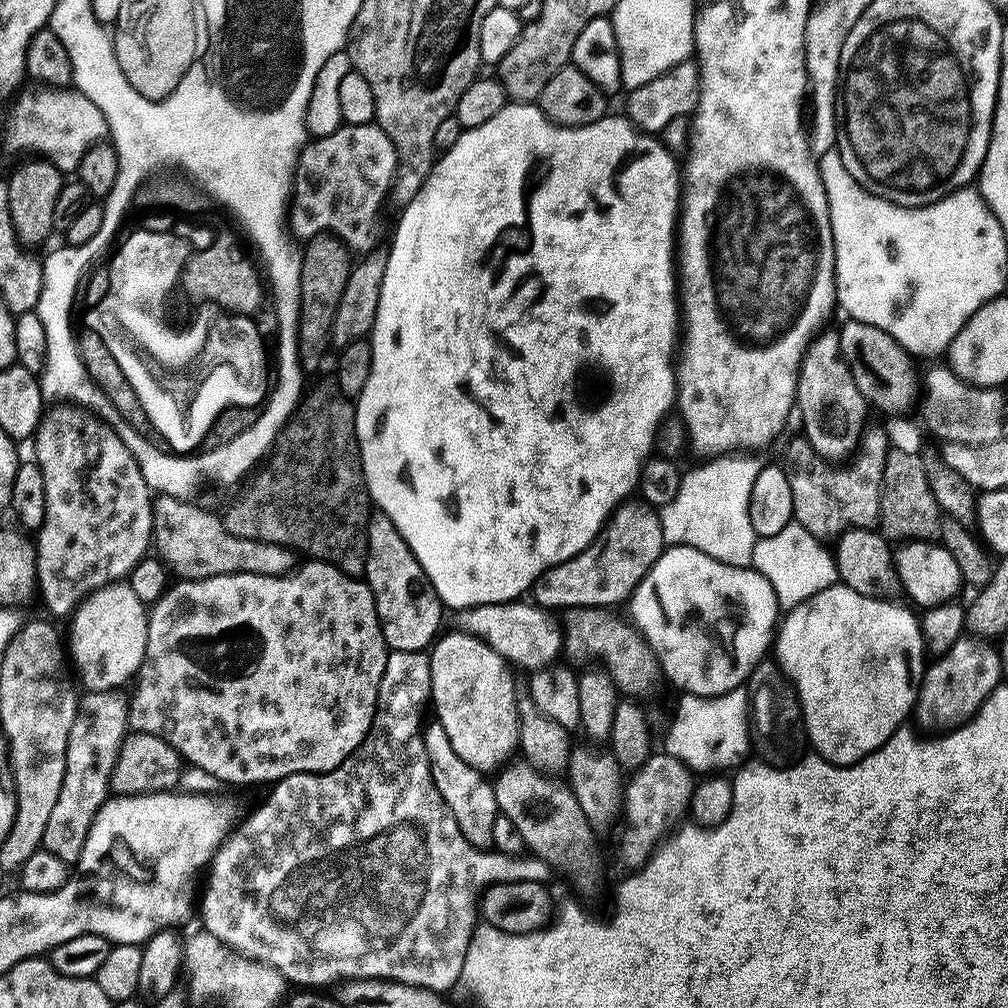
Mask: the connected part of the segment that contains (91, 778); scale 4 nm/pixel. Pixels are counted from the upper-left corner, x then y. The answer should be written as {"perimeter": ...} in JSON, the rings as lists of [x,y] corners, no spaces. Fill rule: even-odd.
{"perimeter":[[[116,690],[85,691],[79,705],[79,715],[70,727],[69,742],[66,744],[65,776],[42,839],[42,848],[67,866],[75,866],[79,862],[90,826],[110,796],[109,774],[116,761],[117,750],[130,728],[128,704],[125,697],[123,700],[119,694]]]}

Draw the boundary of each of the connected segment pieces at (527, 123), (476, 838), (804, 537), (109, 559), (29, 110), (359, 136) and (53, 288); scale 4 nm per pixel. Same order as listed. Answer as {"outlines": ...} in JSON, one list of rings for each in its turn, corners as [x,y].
{"outlines":[[[[509,102],[509,103],[507,103],[507,104],[505,104],[505,106],[504,106],[504,108],[503,108],[503,109],[502,109],[502,110],[498,110],[498,114],[494,114],[494,118],[490,118],[490,122],[482,122],[482,126],[478,126],[478,127],[477,127],[477,128],[469,128],[469,129],[467,129],[467,130],[464,130],[464,131],[461,131],[461,134],[460,134],[460,137],[459,137],[459,138],[458,138],[458,142],[454,142],[454,146],[453,146],[453,147],[452,147],[452,148],[451,148],[451,149],[450,149],[450,150],[449,150],[449,151],[448,151],[448,152],[445,152],[445,153],[443,153],[443,155],[441,155],[441,156],[440,156],[440,157],[439,157],[439,159],[437,159],[437,160],[436,160],[436,161],[435,161],[435,163],[433,163],[433,165],[432,165],[432,173],[430,173],[430,174],[429,174],[429,175],[428,175],[428,177],[427,177],[427,178],[426,178],[426,182],[425,182],[425,183],[424,183],[424,185],[423,185],[423,186],[422,186],[422,190],[418,190],[418,194],[414,194],[414,198],[413,198],[413,199],[412,199],[412,200],[411,200],[411,201],[410,201],[410,203],[408,203],[408,204],[407,204],[407,206],[406,206],[406,207],[404,207],[404,208],[403,208],[403,210],[402,210],[402,211],[401,211],[401,212],[400,212],[400,213],[399,213],[399,216],[400,216],[400,225],[398,225],[398,226],[397,226],[397,228],[396,228],[396,237],[394,237],[394,238],[393,238],[393,240],[392,240],[392,244],[391,244],[391,243],[390,243],[390,249],[389,249],[389,251],[388,251],[388,265],[387,265],[387,266],[386,266],[386,278],[382,278],[382,294],[381,294],[381,295],[380,295],[380,301],[379,301],[379,302],[378,302],[378,314],[377,314],[377,315],[376,315],[376,321],[375,321],[375,322],[374,322],[374,326],[373,326],[373,327],[372,327],[372,331],[371,331],[371,333],[370,333],[370,343],[371,343],[371,345],[372,345],[372,365],[371,365],[371,366],[370,366],[370,378],[366,378],[366,386],[365,386],[365,387],[364,387],[364,388],[363,388],[363,389],[362,389],[362,390],[361,390],[361,392],[360,392],[360,395],[359,395],[359,397],[358,397],[358,399],[357,399],[357,400],[356,400],[356,401],[355,401],[355,406],[356,406],[356,441],[358,441],[358,443],[359,443],[359,444],[360,444],[360,457],[361,457],[361,458],[362,458],[362,466],[363,466],[363,467],[364,467],[364,481],[365,481],[365,482],[366,482],[366,486],[367,486],[367,487],[368,487],[368,495],[369,495],[369,497],[370,497],[370,500],[371,500],[371,503],[372,503],[372,504],[373,504],[373,505],[375,505],[375,507],[376,507],[376,508],[377,508],[377,509],[379,509],[379,511],[380,511],[380,512],[381,512],[381,513],[383,513],[383,515],[385,515],[385,516],[388,516],[388,517],[389,517],[389,518],[390,518],[390,522],[394,522],[394,526],[395,526],[395,527],[396,527],[396,529],[397,529],[397,530],[398,530],[398,534],[402,534],[402,538],[403,538],[403,539],[404,539],[404,541],[406,541],[406,543],[407,543],[407,544],[408,544],[408,545],[409,545],[409,546],[410,546],[410,550],[411,550],[411,551],[412,551],[412,553],[413,553],[413,554],[414,554],[414,555],[415,555],[415,556],[416,556],[416,557],[417,557],[417,558],[418,558],[418,562],[419,562],[419,563],[420,563],[420,565],[421,565],[421,566],[422,566],[422,570],[423,570],[423,571],[424,571],[424,573],[426,573],[426,575],[428,575],[428,580],[429,580],[429,581],[430,581],[430,582],[431,582],[431,583],[432,583],[432,585],[433,585],[433,586],[434,586],[434,590],[435,590],[435,591],[436,591],[436,592],[437,592],[437,594],[438,594],[438,595],[440,595],[440,602],[441,602],[441,605],[443,605],[443,607],[444,607],[444,608],[445,608],[445,609],[448,609],[448,608],[456,608],[456,609],[455,609],[455,610],[471,610],[471,609],[473,609],[473,608],[478,608],[478,607],[481,607],[481,606],[503,606],[503,605],[505,605],[505,604],[507,604],[507,603],[509,603],[509,602],[516,602],[516,601],[519,601],[519,600],[520,600],[520,599],[521,599],[521,597],[523,597],[523,596],[520,596],[520,595],[522,595],[522,594],[523,594],[523,592],[524,592],[524,595],[525,595],[525,593],[527,593],[527,592],[528,592],[528,591],[529,591],[529,589],[531,589],[531,587],[532,587],[532,585],[533,585],[533,584],[535,584],[535,582],[536,582],[536,579],[537,579],[537,578],[539,578],[539,576],[540,576],[540,575],[541,575],[541,574],[543,574],[543,572],[545,572],[545,571],[546,571],[546,570],[547,570],[547,568],[552,568],[552,567],[553,567],[553,566],[555,566],[555,565],[556,565],[556,564],[561,564],[561,563],[562,563],[562,562],[566,562],[566,561],[567,561],[567,560],[570,560],[570,559],[572,559],[572,557],[574,557],[574,556],[576,556],[576,555],[578,555],[578,553],[579,553],[579,552],[581,552],[581,551],[582,551],[582,550],[586,550],[586,549],[587,549],[587,548],[588,548],[588,547],[590,547],[590,546],[591,546],[591,544],[592,544],[592,541],[593,541],[593,540],[595,540],[595,539],[596,539],[596,537],[597,537],[597,536],[599,536],[599,535],[600,535],[600,530],[601,530],[601,528],[603,528],[603,527],[604,527],[604,522],[605,522],[605,520],[607,520],[607,519],[608,519],[608,517],[609,517],[609,516],[611,516],[611,515],[612,515],[612,512],[613,512],[613,511],[614,511],[614,509],[615,509],[615,508],[616,508],[616,505],[618,505],[618,504],[623,504],[623,503],[624,503],[624,501],[625,501],[625,500],[626,500],[626,499],[627,499],[627,498],[628,498],[628,497],[631,497],[631,496],[632,496],[632,495],[633,495],[633,492],[634,492],[634,489],[635,489],[635,488],[636,488],[636,487],[637,487],[637,485],[639,485],[639,482],[640,482],[640,467],[642,467],[642,466],[643,466],[643,464],[644,464],[644,462],[645,462],[645,460],[647,460],[647,459],[649,459],[649,456],[650,456],[650,453],[651,453],[651,452],[652,452],[652,451],[653,451],[653,448],[654,448],[654,445],[655,445],[655,443],[656,443],[656,430],[657,430],[657,428],[659,428],[659,427],[660,427],[660,422],[661,422],[661,420],[663,420],[663,419],[664,419],[664,417],[665,417],[665,416],[667,416],[667,415],[669,415],[669,413],[671,413],[671,412],[672,412],[672,411],[673,411],[673,408],[674,408],[674,405],[675,405],[675,404],[676,404],[676,403],[677,403],[677,398],[676,398],[676,374],[675,374],[675,371],[674,371],[674,360],[673,360],[673,357],[672,357],[672,360],[671,360],[671,358],[670,358],[670,357],[668,357],[668,355],[670,355],[670,354],[671,354],[671,352],[672,352],[672,355],[673,355],[673,352],[674,352],[674,344],[673,344],[673,348],[672,348],[672,342],[673,342],[673,341],[674,341],[674,340],[675,340],[675,338],[676,338],[676,341],[677,341],[677,338],[678,338],[678,298],[677,298],[677,294],[678,294],[678,284],[677,284],[677,281],[676,281],[676,280],[675,280],[675,277],[674,277],[674,231],[675,231],[675,230],[676,230],[676,229],[677,229],[677,226],[678,226],[678,222],[677,222],[677,220],[678,220],[678,203],[679,203],[679,196],[680,196],[680,193],[681,193],[681,191],[682,191],[682,178],[681,178],[681,175],[680,175],[680,174],[679,174],[679,173],[678,173],[678,160],[675,160],[675,158],[674,158],[674,157],[672,157],[672,156],[671,156],[671,154],[670,154],[670,153],[668,153],[668,152],[667,152],[667,150],[666,150],[666,149],[664,149],[664,148],[663,148],[663,146],[662,146],[662,145],[660,145],[660,144],[659,144],[659,142],[658,142],[658,141],[656,141],[656,140],[658,140],[658,139],[657,139],[657,137],[656,137],[656,136],[655,136],[655,135],[652,135],[652,134],[645,134],[645,133],[644,133],[644,132],[642,132],[642,131],[639,131],[639,130],[637,130],[637,129],[636,129],[636,128],[634,128],[634,127],[633,127],[633,125],[632,125],[632,123],[631,123],[631,121],[630,121],[630,120],[629,120],[629,119],[627,119],[627,118],[625,118],[625,117],[624,117],[624,116],[623,116],[623,115],[620,115],[620,114],[619,114],[619,116],[612,116],[612,115],[613,115],[613,114],[605,114],[605,116],[604,116],[604,117],[603,117],[603,118],[601,118],[601,119],[600,119],[600,120],[599,120],[599,121],[598,121],[598,122],[594,122],[594,123],[593,123],[593,124],[587,124],[587,125],[586,125],[586,126],[582,126],[582,127],[581,127],[581,128],[562,128],[562,127],[560,127],[560,125],[559,125],[559,124],[554,124],[554,123],[552,123],[552,121],[551,121],[551,120],[549,120],[549,119],[548,119],[548,117],[547,117],[547,116],[545,116],[545,115],[544,115],[544,113],[543,113],[543,112],[541,112],[541,111],[540,111],[540,109],[539,109],[539,107],[537,107],[537,105],[536,105],[536,104],[535,104],[535,103],[532,103],[532,102]]],[[[438,722],[423,731],[424,745],[428,751],[428,761],[432,767],[432,777],[434,786],[438,786],[438,794],[450,806],[450,814],[454,814],[454,822],[458,822],[458,830],[475,848],[488,850],[492,848],[494,838],[494,822],[498,815],[496,807],[496,790],[488,782],[489,777],[485,773],[479,772],[474,766],[462,762],[458,754],[450,746],[450,738],[446,738],[446,730]]],[[[798,523],[787,524],[778,530],[778,534],[761,536],[754,546],[752,567],[763,574],[766,582],[776,595],[776,603],[781,609],[791,610],[802,601],[810,599],[814,594],[826,590],[837,583],[836,562],[831,551],[806,526]]],[[[60,402],[57,408],[49,407],[44,415],[40,418],[40,424],[36,428],[34,443],[36,443],[35,463],[39,464],[42,470],[42,478],[46,478],[46,518],[44,519],[43,528],[39,529],[38,536],[40,541],[35,541],[36,549],[36,583],[38,585],[39,599],[44,599],[44,604],[56,616],[69,617],[85,594],[91,593],[93,590],[111,581],[113,578],[125,577],[137,561],[142,558],[140,547],[144,543],[149,543],[152,531],[152,506],[154,503],[153,493],[150,491],[146,480],[142,476],[142,470],[134,458],[134,454],[126,446],[126,442],[116,433],[115,427],[104,420],[99,420],[95,416],[95,411],[89,410],[84,406],[77,406],[72,402]]],[[[34,86],[28,88],[12,104],[8,125],[4,128],[4,148],[8,152],[37,152],[37,157],[46,158],[47,163],[65,174],[75,173],[87,148],[109,135],[108,123],[79,90],[72,86]]],[[[344,124],[334,134],[317,136],[305,143],[296,166],[294,177],[294,204],[300,207],[304,217],[300,224],[312,228],[313,233],[332,231],[335,235],[346,238],[349,249],[363,249],[372,236],[372,227],[376,224],[376,214],[384,206],[392,179],[396,176],[396,151],[386,138],[379,124]]],[[[107,231],[99,232],[90,238],[90,242],[68,244],[64,248],[54,249],[48,257],[43,257],[42,294],[34,309],[42,318],[42,326],[46,326],[46,366],[39,377],[40,391],[49,397],[71,398],[84,406],[96,406],[92,404],[102,400],[102,393],[96,381],[88,375],[84,359],[79,354],[78,336],[75,331],[72,333],[72,303],[76,300],[76,287],[79,286],[84,271],[107,250],[108,235]]]]}

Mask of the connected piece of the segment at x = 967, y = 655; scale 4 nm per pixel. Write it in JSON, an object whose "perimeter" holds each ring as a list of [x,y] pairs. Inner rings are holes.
{"perimeter":[[[961,638],[950,646],[946,655],[933,659],[927,665],[926,671],[919,681],[914,705],[914,720],[924,728],[932,728],[935,724],[941,724],[941,729],[951,730],[957,726],[963,726],[979,712],[984,700],[1001,683],[1002,673],[998,663],[998,652],[995,647],[987,648],[987,643],[976,638]]]}

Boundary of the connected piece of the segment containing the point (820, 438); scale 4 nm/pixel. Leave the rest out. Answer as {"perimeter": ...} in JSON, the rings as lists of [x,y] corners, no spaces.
{"perimeter":[[[839,335],[823,336],[809,347],[800,365],[798,412],[804,415],[803,435],[812,449],[829,462],[840,462],[843,456],[852,451],[855,453],[861,447],[870,404],[860,393],[852,369],[840,354]]]}

